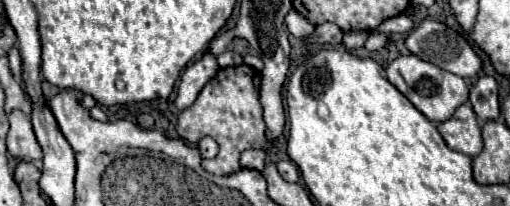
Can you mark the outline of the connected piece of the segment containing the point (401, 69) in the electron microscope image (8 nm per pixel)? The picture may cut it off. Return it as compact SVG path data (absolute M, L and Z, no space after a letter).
M401 55L387 67L387 79L433 123L443 123L451 119L457 107L467 103L469 87L465 87L465 79L453 75L449 71L439 69L433 63L419 59L417 55Z

